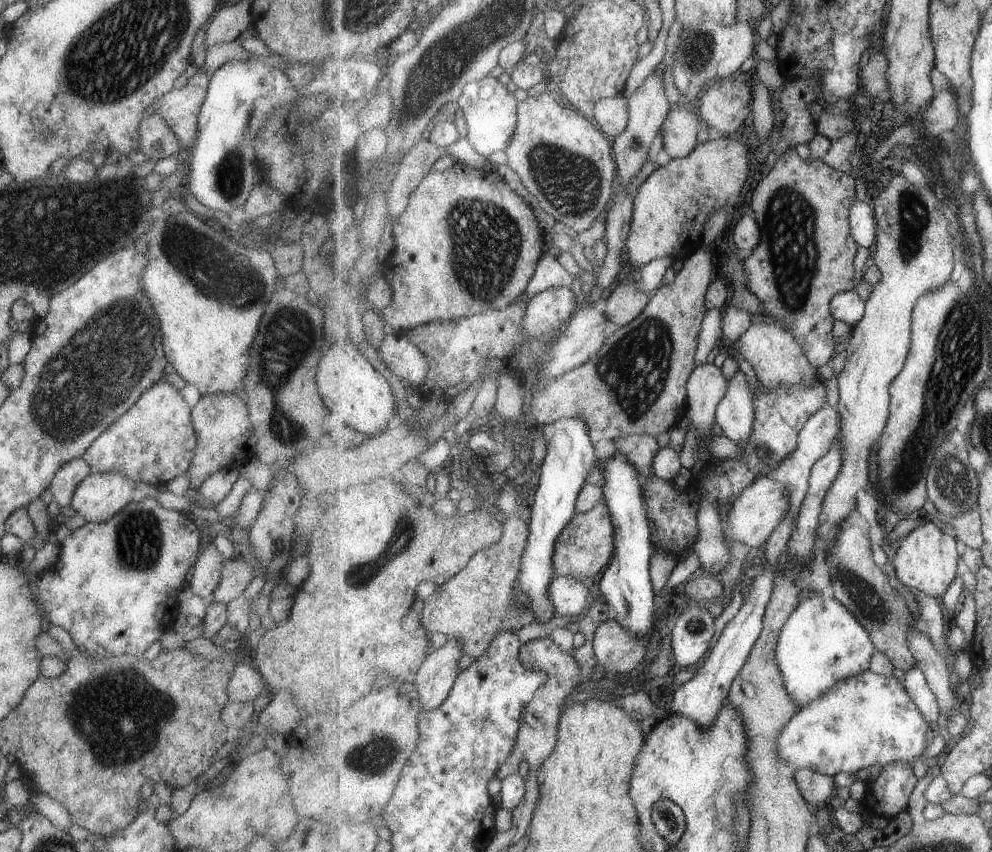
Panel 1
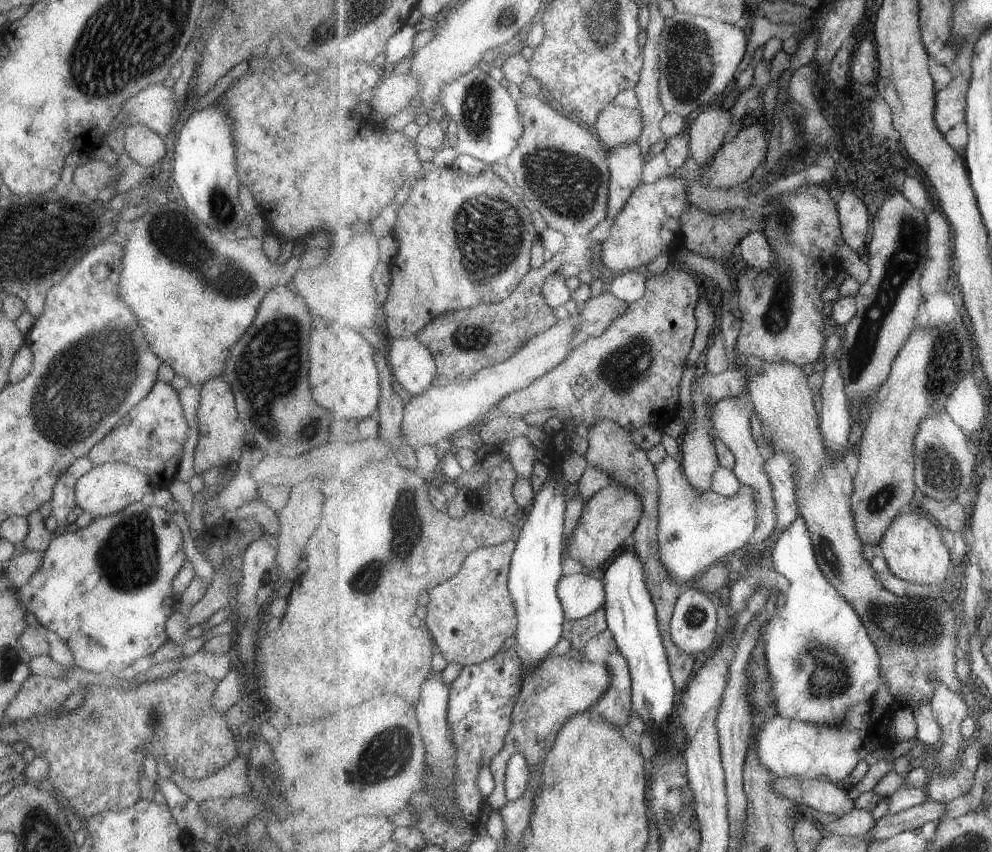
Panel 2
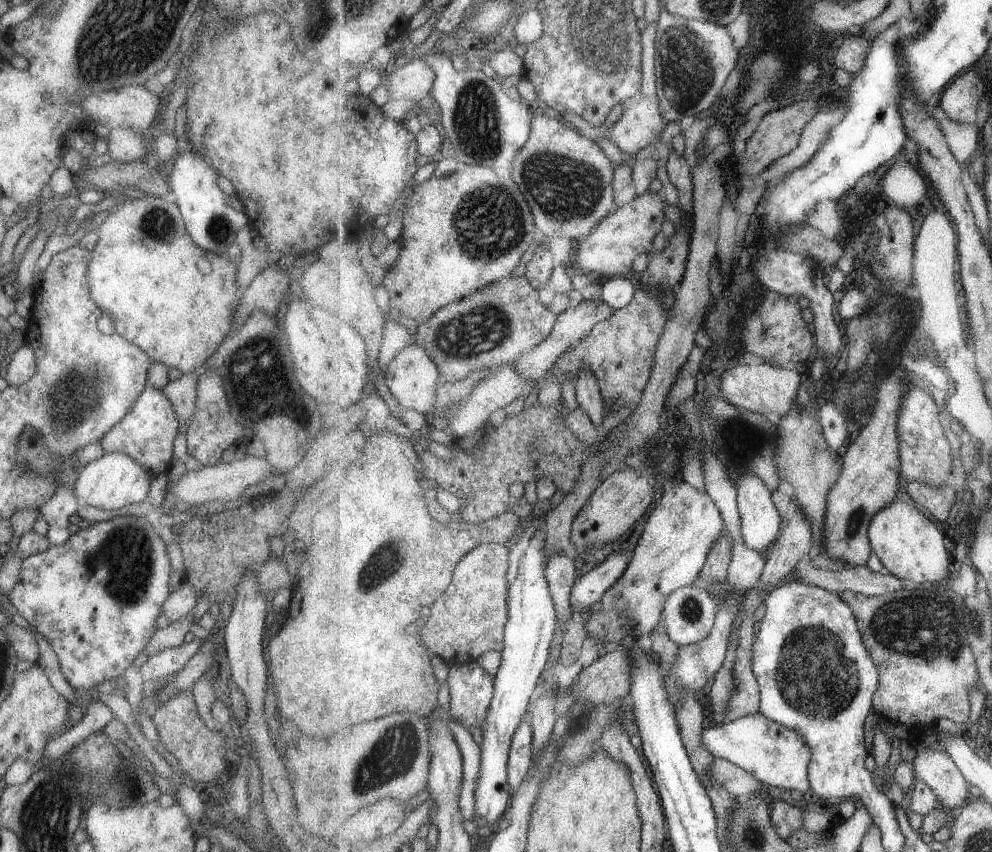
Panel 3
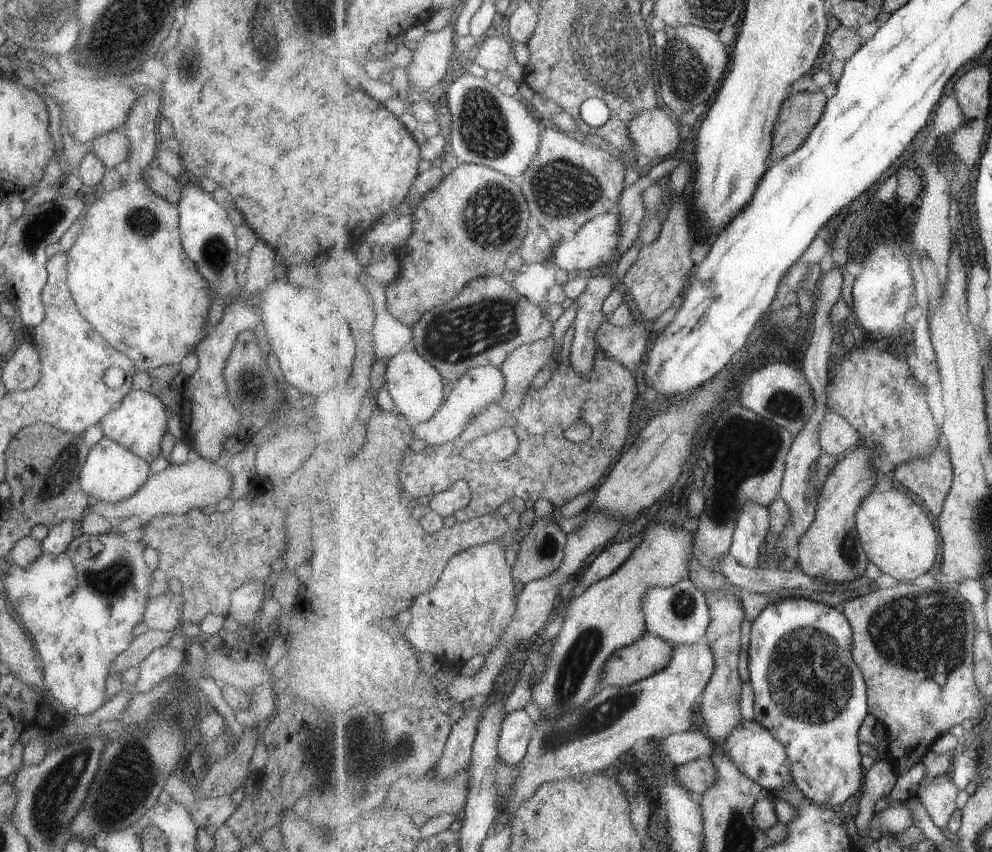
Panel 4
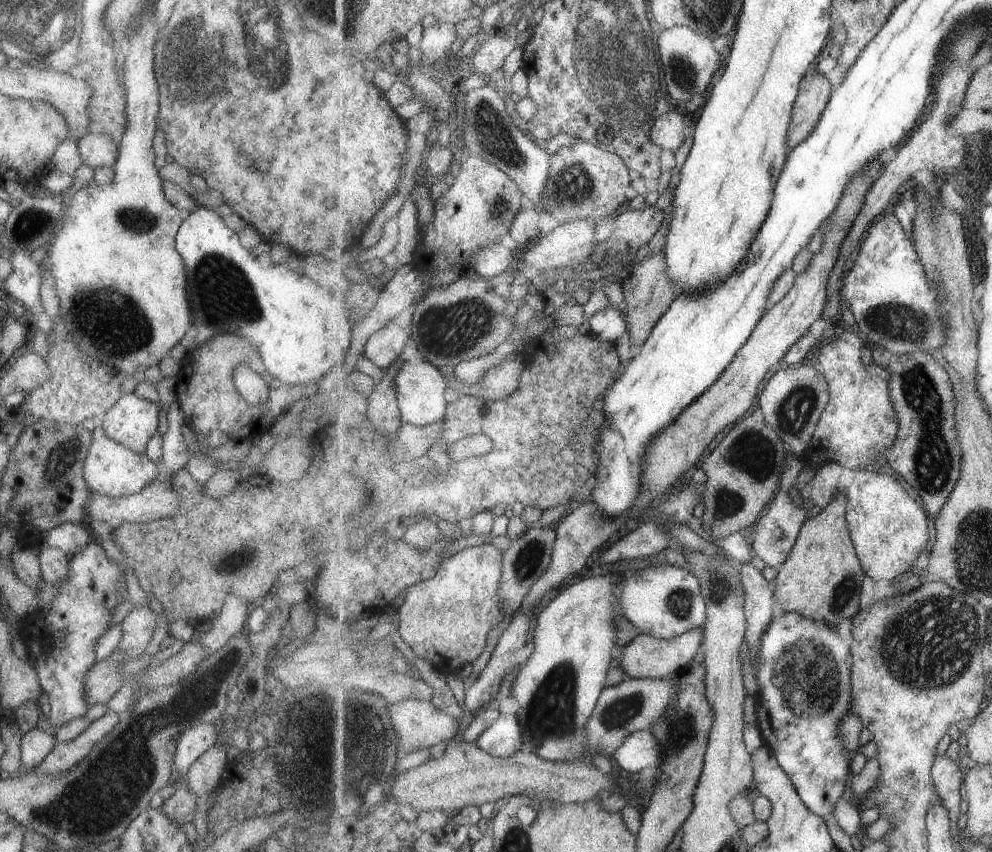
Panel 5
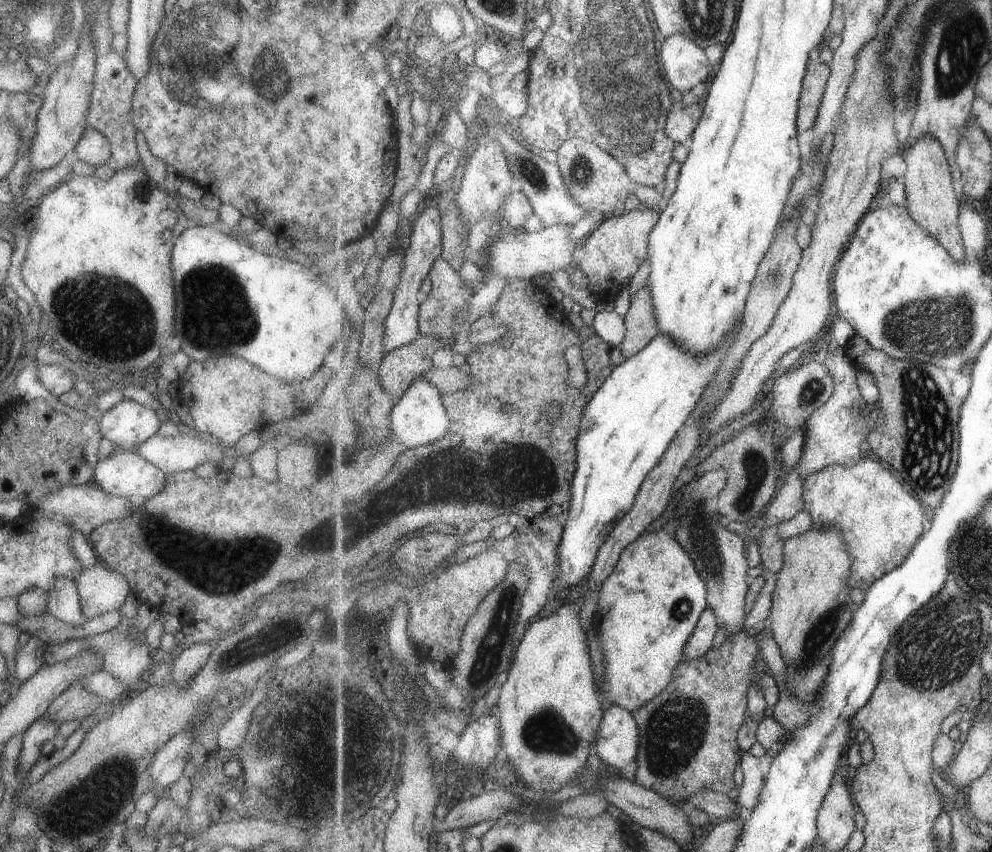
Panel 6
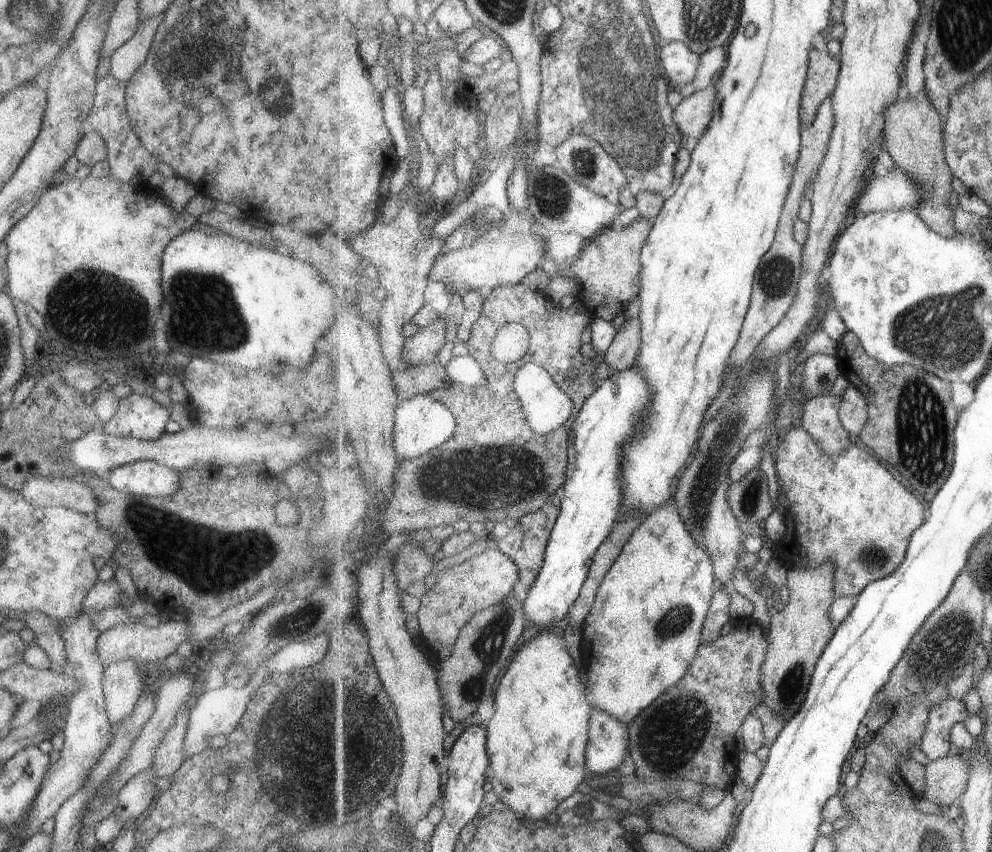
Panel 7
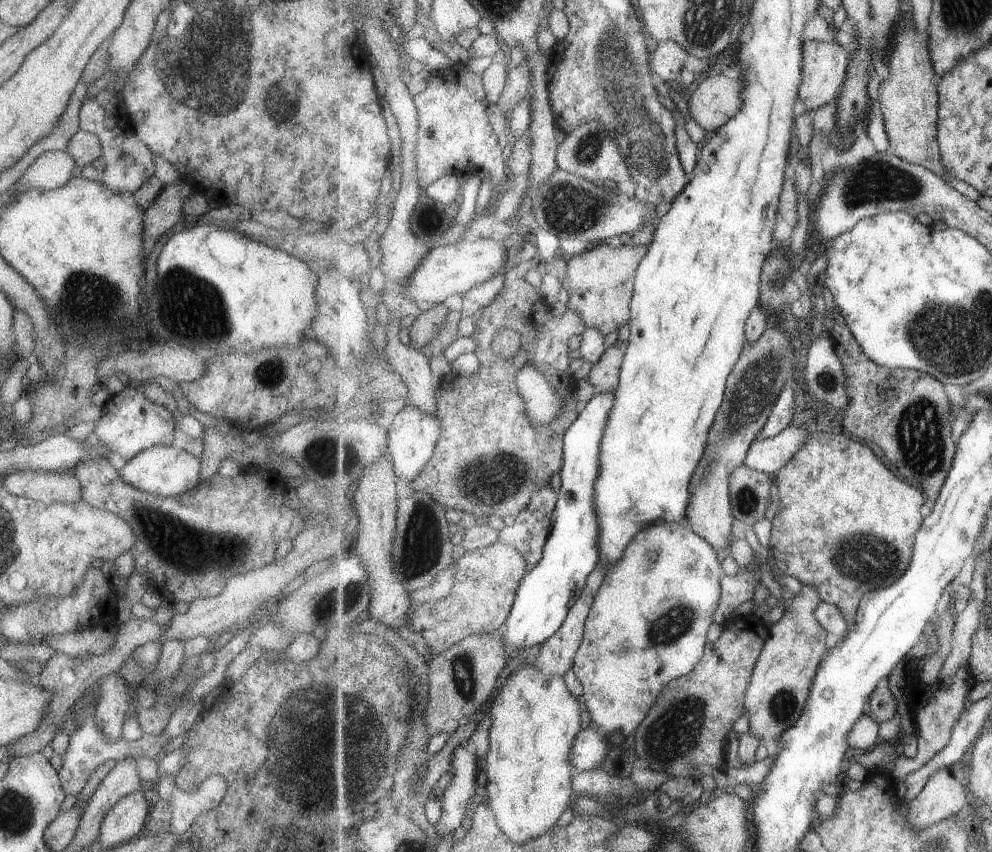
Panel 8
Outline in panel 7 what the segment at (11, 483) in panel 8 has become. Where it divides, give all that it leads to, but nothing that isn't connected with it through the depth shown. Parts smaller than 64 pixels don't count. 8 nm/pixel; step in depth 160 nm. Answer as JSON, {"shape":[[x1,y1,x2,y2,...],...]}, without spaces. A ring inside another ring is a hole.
{"shape":[[31,477,23,483,20,490,21,496,34,507,65,507,75,512,86,514,95,514,98,507,98,498,94,492,86,486,85,480,66,479,53,477]]}

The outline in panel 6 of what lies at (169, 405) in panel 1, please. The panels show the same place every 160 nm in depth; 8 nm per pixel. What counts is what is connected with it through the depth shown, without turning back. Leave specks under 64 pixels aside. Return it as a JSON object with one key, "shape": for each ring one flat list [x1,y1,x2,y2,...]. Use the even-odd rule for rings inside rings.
{"shape":[[123,398,97,421,102,438,121,449,133,449,156,434,161,424,157,417,151,408]]}

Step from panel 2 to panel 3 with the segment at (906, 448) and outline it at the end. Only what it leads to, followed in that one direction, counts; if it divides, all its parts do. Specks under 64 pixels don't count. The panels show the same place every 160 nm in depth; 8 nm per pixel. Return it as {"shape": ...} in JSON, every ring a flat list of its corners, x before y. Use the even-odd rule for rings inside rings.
{"shape":[[908,372,904,378,887,376,885,384,878,390,876,402,872,404,867,425,856,441,842,452,842,470,837,484,827,494,827,514,823,530,822,551,829,558,840,559,850,567,865,566,873,549,869,538,869,526,873,516,889,506,897,498,901,483,901,456,897,420,903,406,903,398,909,390,908,379,914,377]]}

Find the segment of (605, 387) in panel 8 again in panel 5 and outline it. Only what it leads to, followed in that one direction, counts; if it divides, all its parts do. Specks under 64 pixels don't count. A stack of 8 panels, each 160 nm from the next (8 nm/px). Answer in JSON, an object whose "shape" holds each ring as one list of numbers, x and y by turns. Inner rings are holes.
{"shape":[[666,250,653,251,634,268,632,275,624,280,625,317,631,344,641,344,648,339,659,319,668,311,678,297,680,288,670,277]]}

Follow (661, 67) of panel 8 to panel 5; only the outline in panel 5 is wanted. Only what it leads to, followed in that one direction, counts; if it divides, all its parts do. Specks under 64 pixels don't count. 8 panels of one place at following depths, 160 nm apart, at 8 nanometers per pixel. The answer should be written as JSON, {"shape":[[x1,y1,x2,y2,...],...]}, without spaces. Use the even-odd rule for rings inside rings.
{"shape":[[687,25,665,29,659,35,660,60,665,80,665,90,677,105,703,98,711,88,713,74,721,68,721,54,715,50,713,40]]}

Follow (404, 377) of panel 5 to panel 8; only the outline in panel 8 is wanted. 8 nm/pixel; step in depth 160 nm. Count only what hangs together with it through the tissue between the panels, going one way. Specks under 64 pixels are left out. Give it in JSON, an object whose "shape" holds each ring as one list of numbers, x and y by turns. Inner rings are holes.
{"shape":[[406,404,396,414,389,429,389,452,393,456,392,461,396,468,397,476,399,480,410,484,411,481,422,475,424,468,430,462,439,441,442,439,442,418,438,414,422,411,415,405]]}

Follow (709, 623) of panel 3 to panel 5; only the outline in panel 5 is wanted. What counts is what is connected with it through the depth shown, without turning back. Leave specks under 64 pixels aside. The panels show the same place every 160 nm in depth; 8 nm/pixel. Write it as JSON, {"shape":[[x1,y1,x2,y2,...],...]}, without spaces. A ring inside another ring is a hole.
{"shape":[[661,565,637,571,623,580,619,606,621,612,641,633,672,639,694,628,703,627,708,608,698,576,677,565]]}

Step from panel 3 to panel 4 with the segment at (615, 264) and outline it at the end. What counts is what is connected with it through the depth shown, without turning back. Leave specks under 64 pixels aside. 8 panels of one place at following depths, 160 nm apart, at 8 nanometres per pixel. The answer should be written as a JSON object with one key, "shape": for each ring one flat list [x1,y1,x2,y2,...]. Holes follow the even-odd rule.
{"shape":[[613,212,601,214,579,228,571,242,563,242,555,250,557,266,574,270,574,274,598,266,604,269,619,248,619,216]]}

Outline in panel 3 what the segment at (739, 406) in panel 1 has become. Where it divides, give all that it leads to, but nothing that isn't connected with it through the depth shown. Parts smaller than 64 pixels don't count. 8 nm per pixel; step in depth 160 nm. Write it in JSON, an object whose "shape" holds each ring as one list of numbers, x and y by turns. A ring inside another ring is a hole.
{"shape":[[753,472,743,474,738,482,738,506,743,524,741,532,747,548,769,549,781,532,783,520,773,502,773,494,763,478]]}

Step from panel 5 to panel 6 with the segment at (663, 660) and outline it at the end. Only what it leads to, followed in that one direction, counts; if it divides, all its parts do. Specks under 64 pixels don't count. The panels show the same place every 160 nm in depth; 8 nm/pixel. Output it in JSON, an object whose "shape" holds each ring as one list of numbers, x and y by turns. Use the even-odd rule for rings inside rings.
{"shape":[[707,607,699,619,698,626,695,627,690,639,682,650,681,662,699,660,712,649,713,640,717,636,720,627,720,620,711,607]]}

